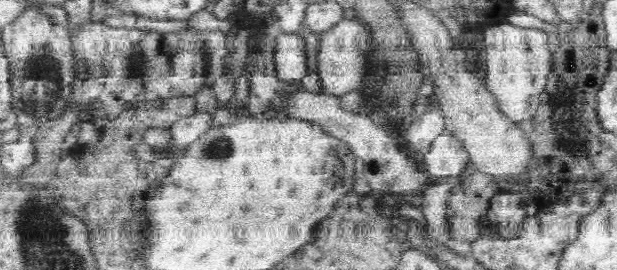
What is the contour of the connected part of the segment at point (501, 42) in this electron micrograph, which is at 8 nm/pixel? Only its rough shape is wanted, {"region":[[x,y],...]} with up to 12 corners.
{"region":[[484,28],[485,85],[515,123],[541,105],[554,48],[540,28]]}

